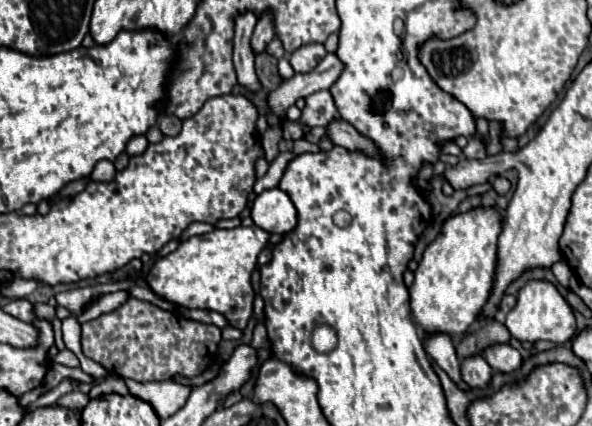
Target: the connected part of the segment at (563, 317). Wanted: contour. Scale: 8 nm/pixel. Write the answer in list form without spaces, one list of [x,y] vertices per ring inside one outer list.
[[[528,281],[520,293],[518,293],[518,303],[516,307],[506,315],[504,321],[506,329],[510,331],[510,335],[514,339],[518,339],[520,343],[524,341],[554,341],[554,343],[564,343],[568,341],[574,331],[576,331],[576,319],[572,309],[568,307],[568,303],[562,299],[562,295],[558,293],[558,289],[546,281]]]

